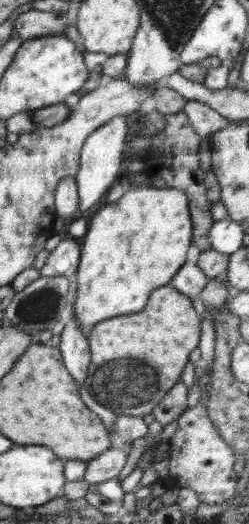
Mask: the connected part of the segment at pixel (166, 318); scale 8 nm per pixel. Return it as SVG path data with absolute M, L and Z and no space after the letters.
M164 285L149 301L150 309L146 313L114 317L114 321L104 321L86 331L91 352L86 381L88 393L96 403L116 415L143 418L152 413L178 384L190 353L201 342L200 315L194 311L190 297L173 286Z

